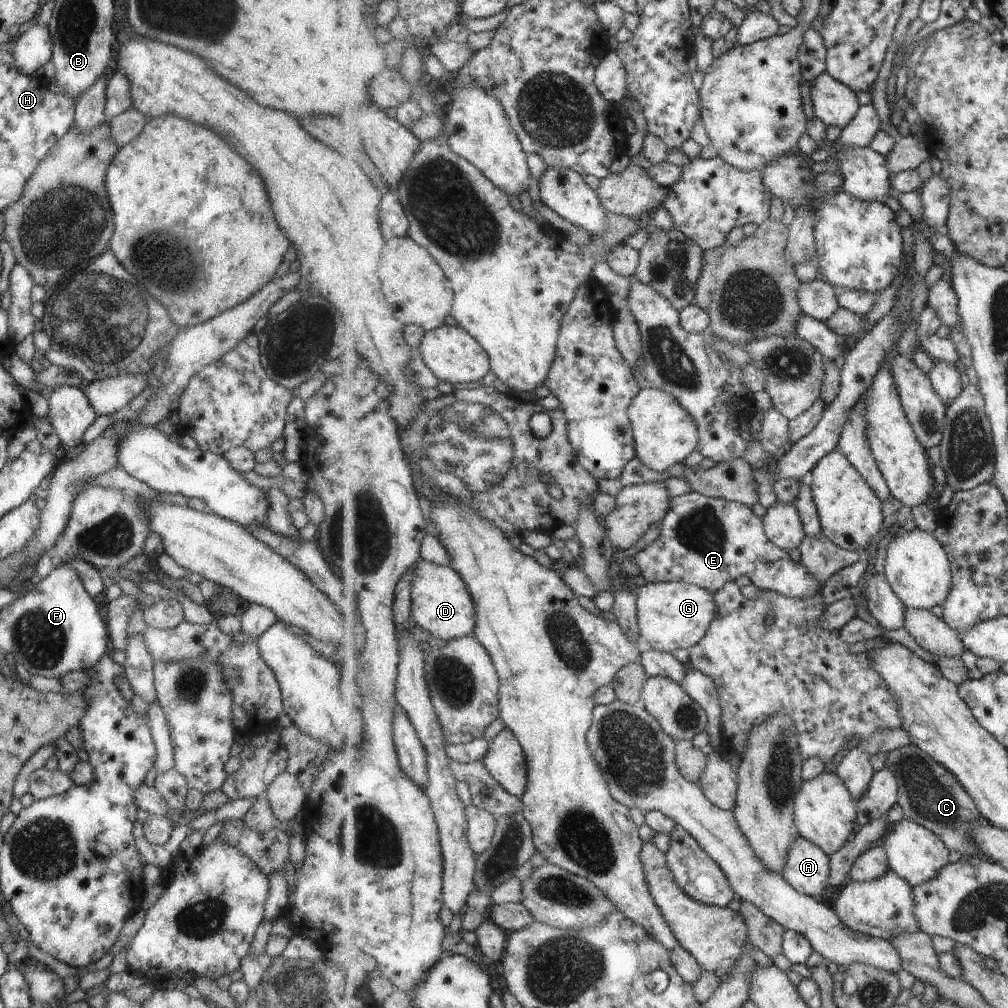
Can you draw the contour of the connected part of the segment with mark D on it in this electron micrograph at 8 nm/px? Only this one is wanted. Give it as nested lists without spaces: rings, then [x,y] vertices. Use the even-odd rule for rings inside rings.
[[[421,558],[412,576],[412,618],[418,629],[444,640],[453,641],[473,635],[477,610],[463,577],[453,566],[441,566]]]

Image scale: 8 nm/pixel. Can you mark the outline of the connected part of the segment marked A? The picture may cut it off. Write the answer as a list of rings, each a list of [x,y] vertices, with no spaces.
[[[799,835],[787,853],[782,875],[801,894],[823,898],[830,886],[830,856]]]

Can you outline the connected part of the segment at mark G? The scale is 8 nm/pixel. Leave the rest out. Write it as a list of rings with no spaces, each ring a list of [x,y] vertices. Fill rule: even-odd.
[[[647,583],[635,590],[638,623],[643,638],[656,651],[677,650],[698,645],[717,616],[717,603],[711,591],[687,583]]]

